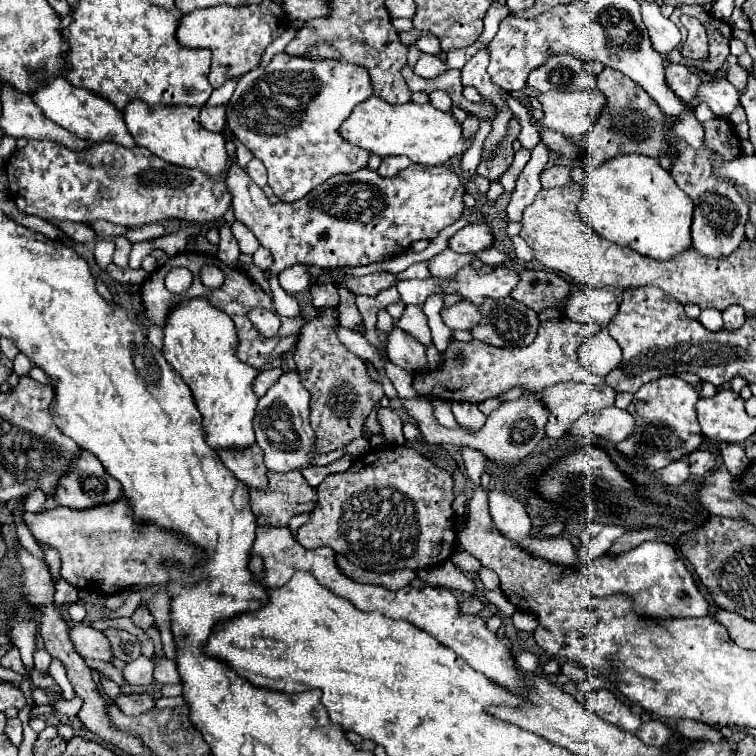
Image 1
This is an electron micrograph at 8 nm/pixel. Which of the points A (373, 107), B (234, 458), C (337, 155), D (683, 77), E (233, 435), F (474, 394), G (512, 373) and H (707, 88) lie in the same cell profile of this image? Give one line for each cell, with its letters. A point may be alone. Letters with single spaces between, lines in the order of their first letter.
A
B
C
D
E
F G
H

